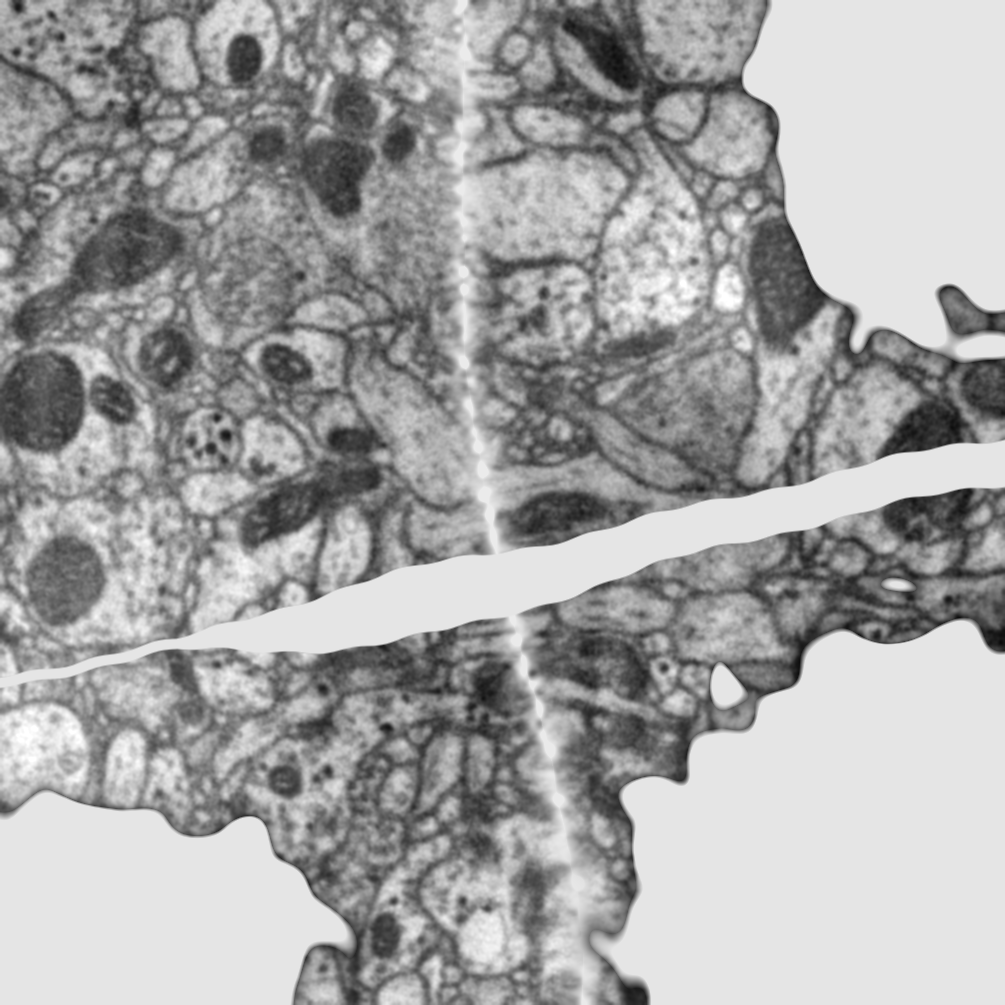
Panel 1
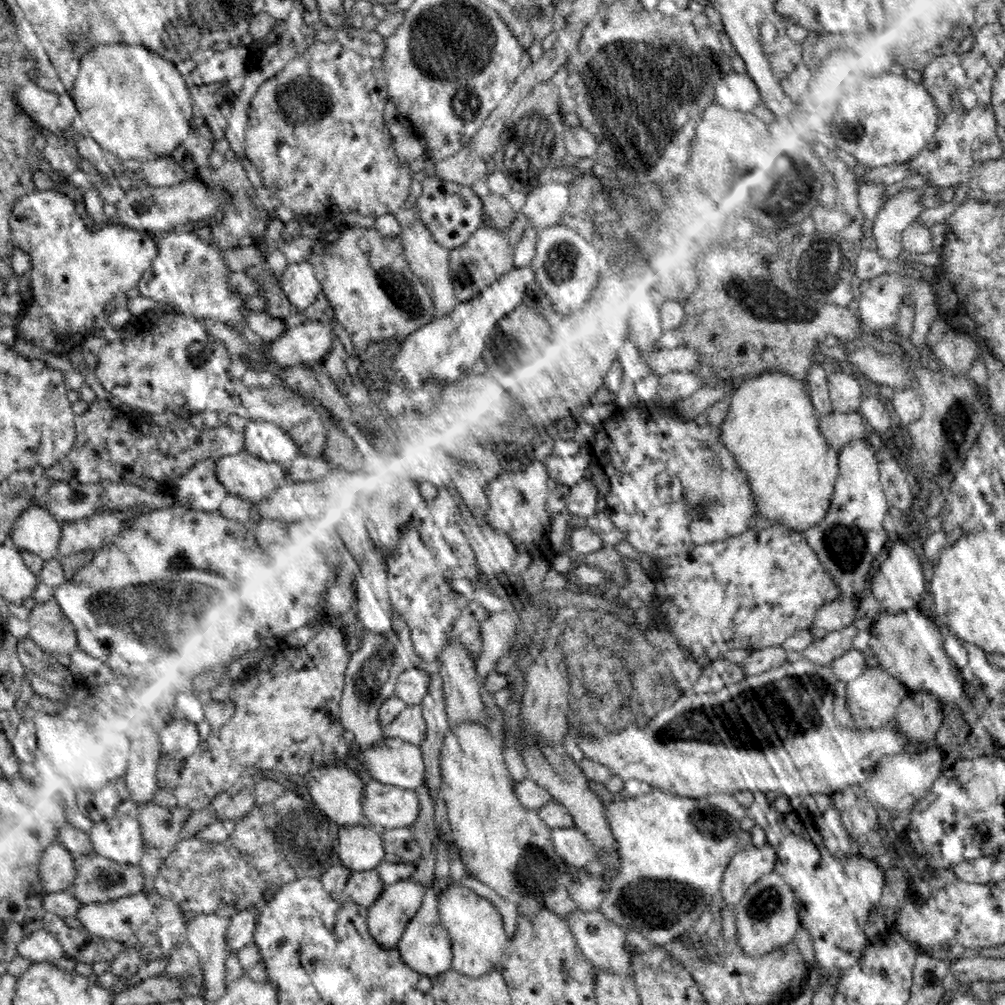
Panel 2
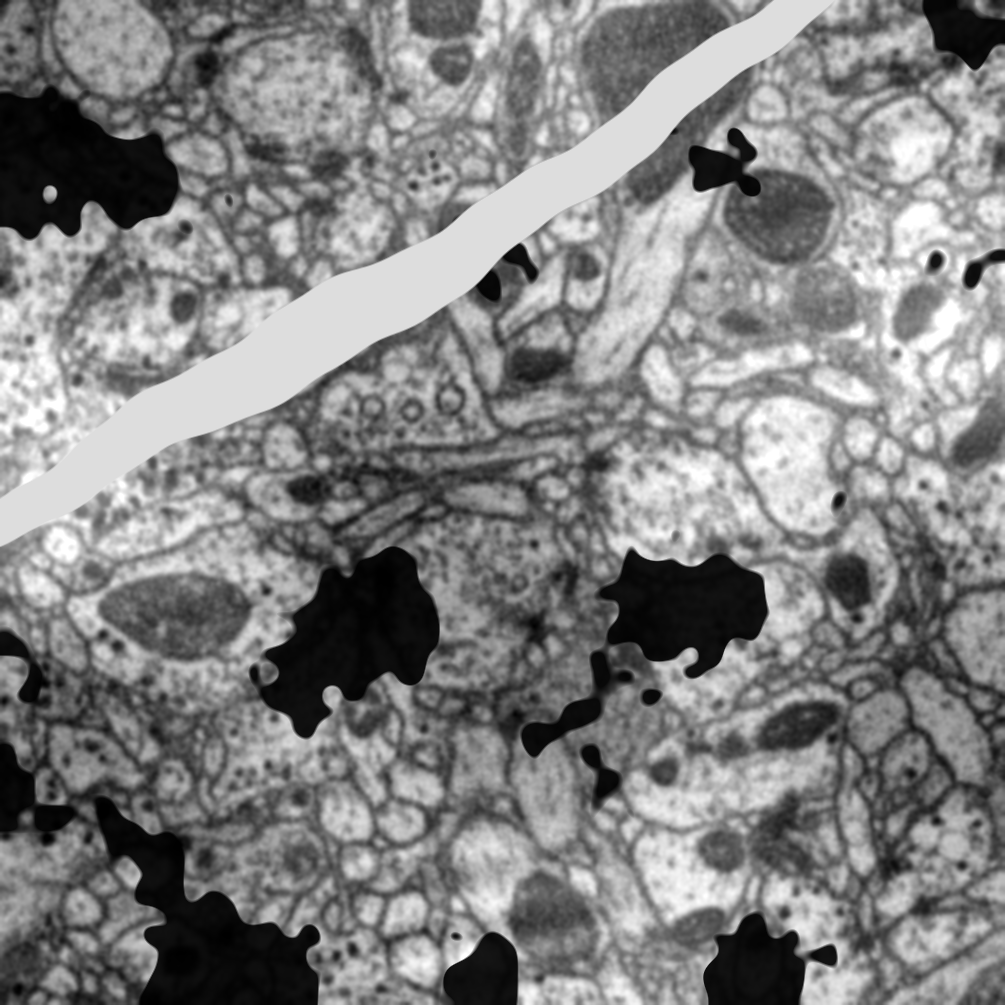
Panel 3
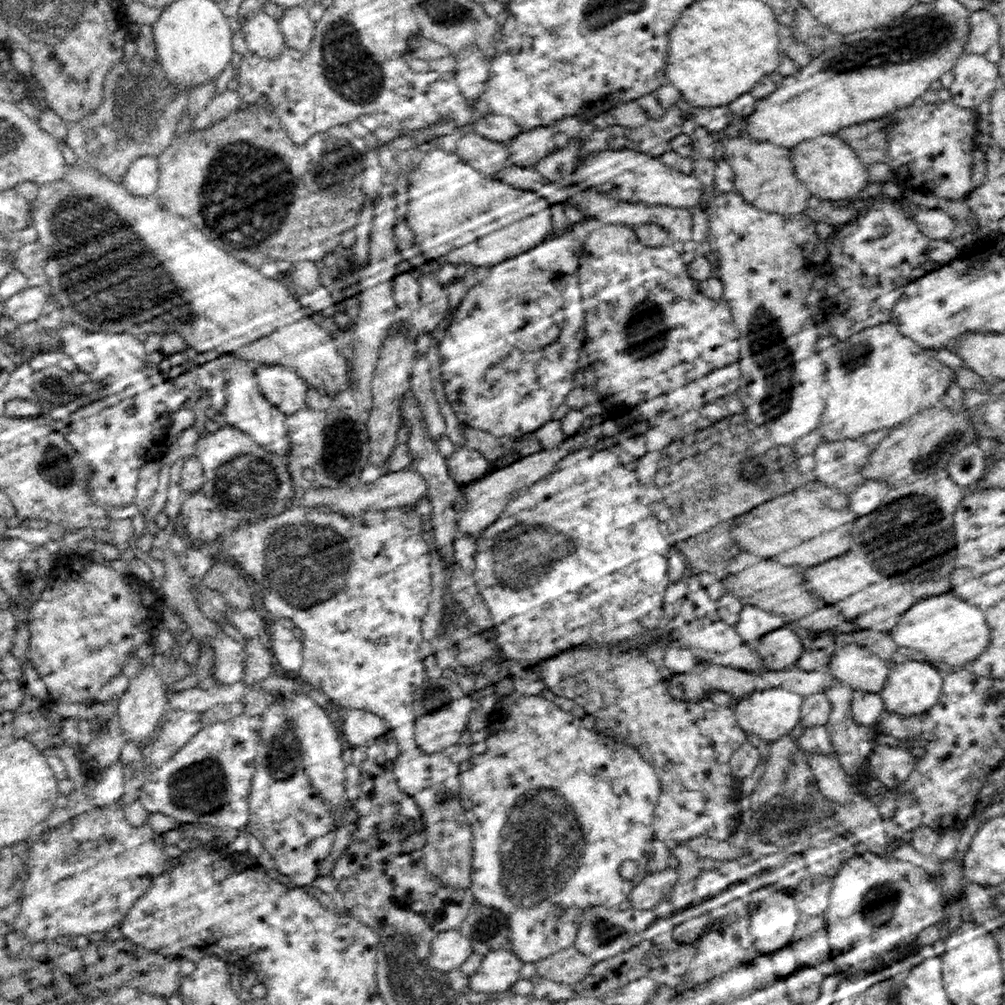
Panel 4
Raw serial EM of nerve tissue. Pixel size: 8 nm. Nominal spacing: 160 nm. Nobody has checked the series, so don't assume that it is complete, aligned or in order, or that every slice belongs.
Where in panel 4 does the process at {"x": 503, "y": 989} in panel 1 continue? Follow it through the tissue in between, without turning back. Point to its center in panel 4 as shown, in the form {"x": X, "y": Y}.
{"x": 568, "y": 965}

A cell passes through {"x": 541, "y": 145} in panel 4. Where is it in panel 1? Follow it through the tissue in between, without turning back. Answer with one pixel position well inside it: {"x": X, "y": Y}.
{"x": 503, "y": 141}

